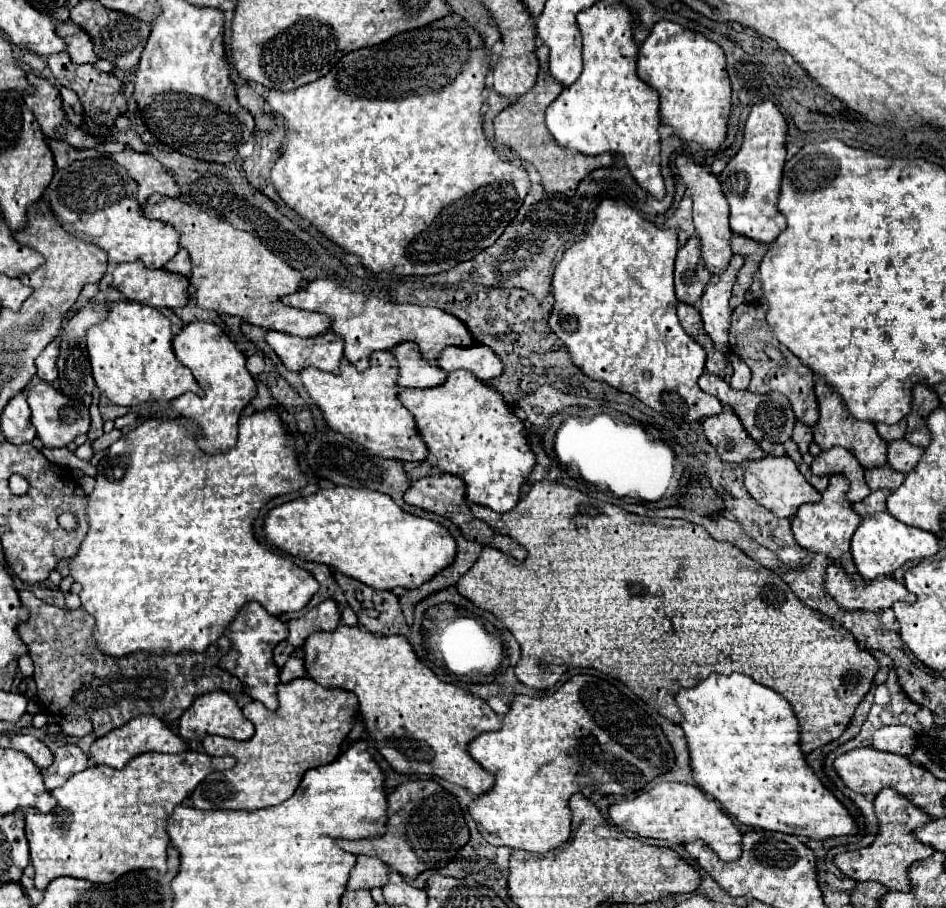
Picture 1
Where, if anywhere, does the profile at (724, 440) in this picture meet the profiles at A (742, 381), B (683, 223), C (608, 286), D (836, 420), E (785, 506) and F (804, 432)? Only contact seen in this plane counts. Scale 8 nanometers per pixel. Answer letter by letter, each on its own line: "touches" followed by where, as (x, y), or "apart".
A: apart
B: apart
C: touches (714, 414)
D: apart
E: touches (756, 459)
F: apart

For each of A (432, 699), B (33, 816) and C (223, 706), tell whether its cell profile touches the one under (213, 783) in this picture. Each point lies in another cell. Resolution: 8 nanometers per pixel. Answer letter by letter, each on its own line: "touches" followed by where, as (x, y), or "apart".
A: touches (337, 688)
B: touches (211, 773)
C: touches (235, 738)

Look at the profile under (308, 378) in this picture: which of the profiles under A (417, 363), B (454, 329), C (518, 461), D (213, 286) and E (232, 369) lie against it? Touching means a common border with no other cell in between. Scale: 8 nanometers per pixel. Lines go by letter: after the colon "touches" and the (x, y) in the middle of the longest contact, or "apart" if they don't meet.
A: touches (398, 368)
B: touches (368, 360)
C: touches (415, 422)
D: apart
E: apart

